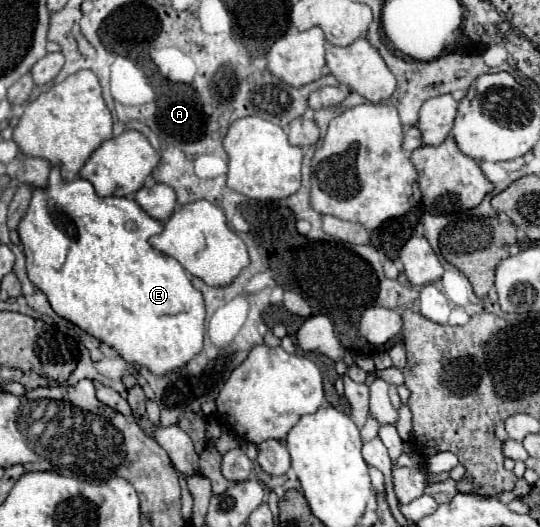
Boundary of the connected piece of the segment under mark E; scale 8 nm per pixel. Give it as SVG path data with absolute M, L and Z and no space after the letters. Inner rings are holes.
M52 167L46 189L32 193L30 207L18 229L26 253L28 277L48 297L60 317L116 349L128 365L146 367L156 375L168 375L202 351L206 311L202 293L192 287L184 267L148 243L150 235L158 235L160 231L162 223L142 211L134 199L98 197L86 179L64 181L60 167Z

